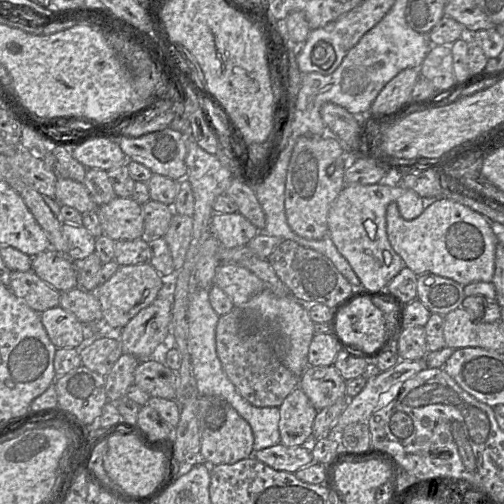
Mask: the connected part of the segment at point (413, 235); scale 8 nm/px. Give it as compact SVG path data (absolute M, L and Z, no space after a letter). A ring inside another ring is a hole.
M438 198L428 205L420 216L413 220L405 220L401 217L397 204L391 202L386 209L386 229L393 250L402 258L406 268L412 270L417 276L432 273L451 279L462 286L473 282L492 282L497 237L490 221L468 206L452 199Z

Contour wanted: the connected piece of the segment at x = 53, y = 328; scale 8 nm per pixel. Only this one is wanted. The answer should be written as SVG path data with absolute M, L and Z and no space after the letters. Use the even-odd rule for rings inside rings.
M60 306L43 311L41 321L57 348L76 348L85 339L85 325Z

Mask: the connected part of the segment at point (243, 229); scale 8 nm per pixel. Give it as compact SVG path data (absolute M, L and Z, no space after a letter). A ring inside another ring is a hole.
M239 212L214 213L210 222L210 231L221 245L227 248L246 245L260 232Z

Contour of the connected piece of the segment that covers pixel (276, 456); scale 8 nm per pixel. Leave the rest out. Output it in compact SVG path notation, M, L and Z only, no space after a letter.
M280 443L254 451L253 457L275 470L291 473L314 463L309 445L287 447Z

